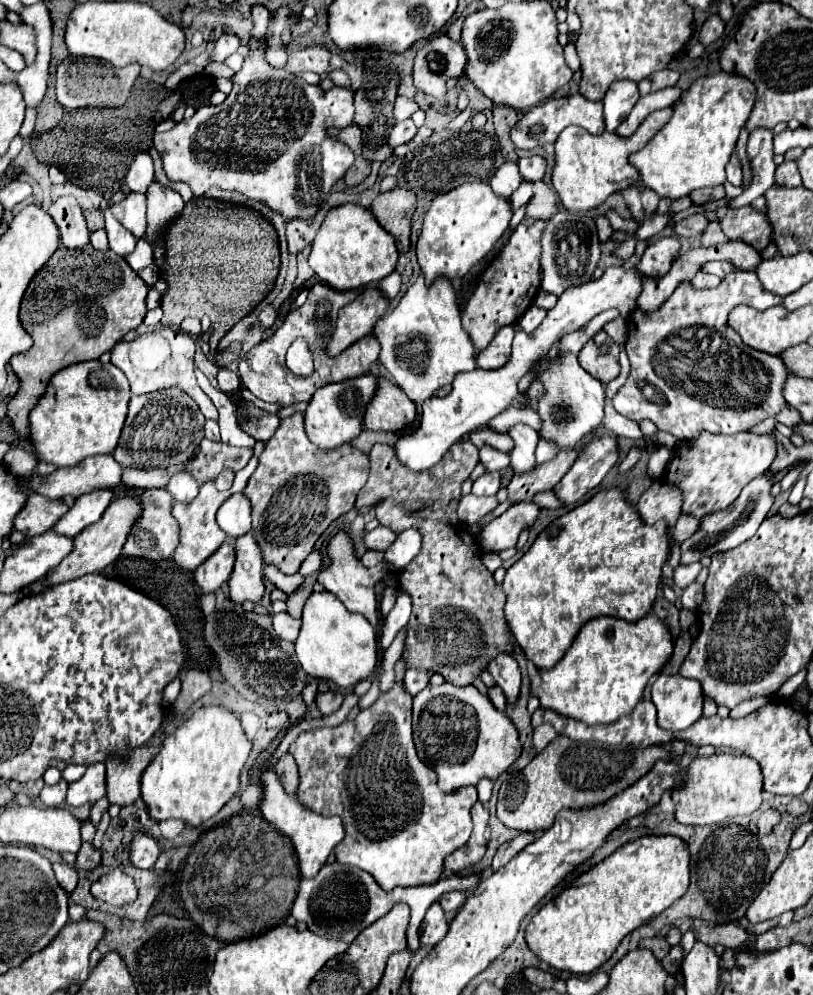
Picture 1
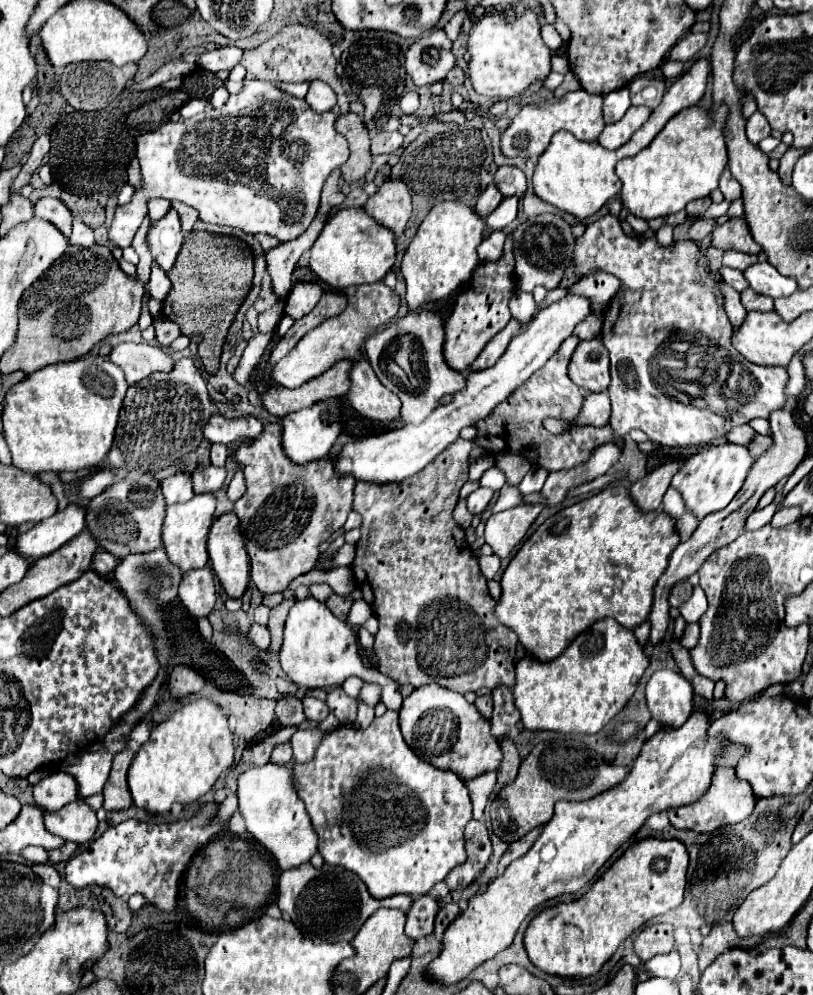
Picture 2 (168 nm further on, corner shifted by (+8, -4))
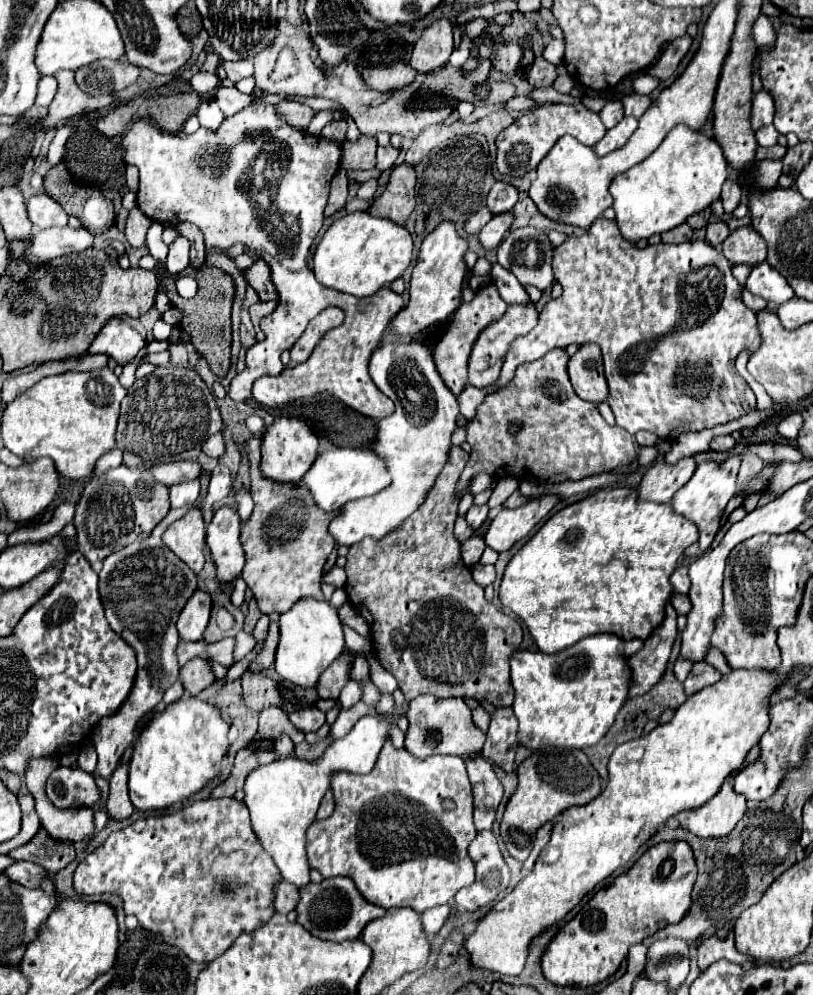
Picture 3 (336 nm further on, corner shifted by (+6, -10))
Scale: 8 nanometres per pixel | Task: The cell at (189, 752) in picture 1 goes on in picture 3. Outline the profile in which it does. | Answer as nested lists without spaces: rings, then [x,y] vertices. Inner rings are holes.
[[[180,698],[178,702],[170,704],[164,712],[156,714],[150,724],[142,730],[134,754],[130,760],[130,800],[138,810],[164,810],[178,802],[184,802],[192,794],[200,792],[208,782],[212,782],[222,768],[222,758],[228,754],[228,724],[224,722],[220,710],[200,698]]]

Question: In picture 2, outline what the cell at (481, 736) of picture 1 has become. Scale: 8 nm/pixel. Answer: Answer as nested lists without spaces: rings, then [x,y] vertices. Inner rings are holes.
[[[440,684],[420,686],[410,696],[404,698],[402,708],[400,708],[400,728],[402,728],[402,736],[404,736],[406,744],[410,748],[414,748],[414,752],[422,760],[428,760],[436,768],[452,770],[462,780],[470,780],[474,776],[480,776],[480,774],[490,772],[490,770],[496,770],[500,766],[502,752],[500,752],[498,740],[490,734],[490,722],[484,716],[480,716],[480,712],[476,710],[476,706],[468,704],[462,694],[446,690]]]

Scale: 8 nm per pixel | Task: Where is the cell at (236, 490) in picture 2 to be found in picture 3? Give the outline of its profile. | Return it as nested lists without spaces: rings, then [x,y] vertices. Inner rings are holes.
[[[246,488],[236,490],[234,500],[236,500],[236,504],[238,504],[238,516],[240,516],[242,520],[246,520],[246,518],[250,516],[250,512],[252,512],[252,494],[250,494],[250,490],[246,490]]]

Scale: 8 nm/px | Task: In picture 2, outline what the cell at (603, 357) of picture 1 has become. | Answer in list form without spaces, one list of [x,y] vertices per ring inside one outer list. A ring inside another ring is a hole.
[[[600,338],[580,342],[572,354],[568,376],[584,392],[606,392],[610,386],[608,350]]]

